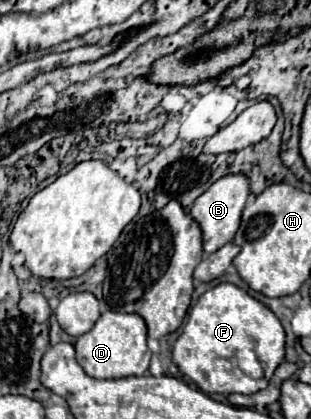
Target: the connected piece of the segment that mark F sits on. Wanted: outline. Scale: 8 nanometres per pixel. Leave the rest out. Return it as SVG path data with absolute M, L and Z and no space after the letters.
M218 284L216 288L204 292L196 306L188 314L188 322L172 346L172 360L178 370L188 376L202 392L208 394L254 394L268 386L278 364L284 362L284 328L276 314L262 302L252 298L248 292L234 284Z

